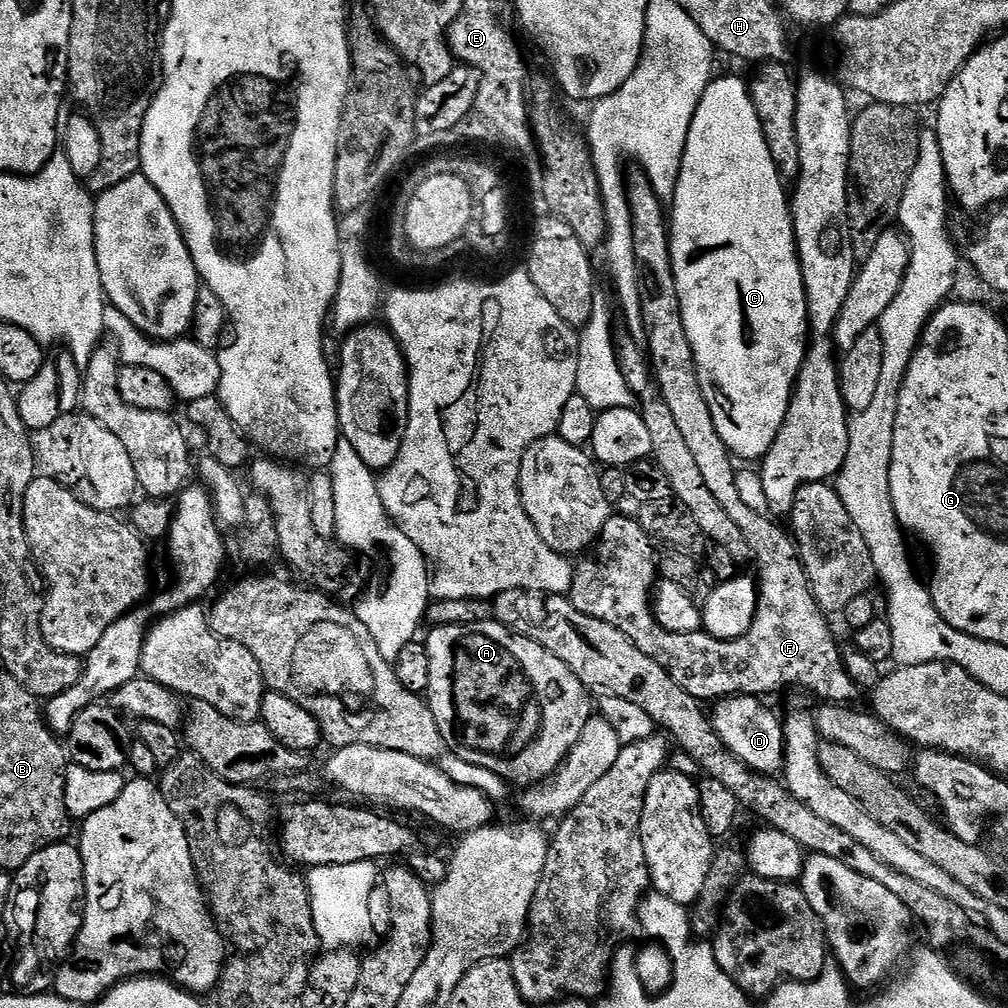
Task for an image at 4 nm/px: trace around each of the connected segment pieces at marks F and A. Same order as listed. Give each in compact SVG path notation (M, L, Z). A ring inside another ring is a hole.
M643 170L635 171L636 172L629 171L627 173L626 191L628 194L628 209L632 211L634 254L636 255L636 267L640 278L640 285L638 286L638 294L640 295L640 318L642 321L642 333L644 332L645 338L648 339L648 344L646 343L647 357L651 363L651 367L654 369L655 383L658 385L659 395L661 399L664 400L665 404L670 406L670 411L674 414L675 424L682 430L684 441L687 442L690 447L698 450L700 469L706 478L706 487L710 489L710 494L714 494L715 500L718 501L718 506L722 506L722 510L726 510L726 515L738 525L738 530L742 530L742 535L745 536L746 542L750 546L752 559L754 561L754 569L756 568L757 572L755 572L755 575L758 577L756 617L752 619L750 630L746 630L746 634L742 634L736 640L719 640L718 638L708 635L708 633L703 630L686 634L674 634L670 630L666 630L657 622L656 613L654 611L654 589L658 583L658 556L655 551L652 553L654 541L652 537L644 531L644 527L641 526L639 519L632 517L631 520L628 516L616 516L616 514L609 515L606 526L602 526L602 530L600 531L596 543L592 545L590 551L583 557L585 560L582 561L581 564L577 563L575 565L572 574L572 588L566 595L568 599L571 600L574 610L578 610L582 614L590 614L590 618L598 618L602 622L610 622L610 626L622 630L622 634L626 634L626 638L630 638L630 642L634 642L634 646L638 646L638 650L642 650L642 654L646 654L649 658L654 658L654 662L658 662L658 666L662 666L662 670L666 670L666 674L670 674L670 678L674 678L674 682L678 682L678 686L682 686L682 690L686 690L686 694L690 694L701 702L709 702L708 700L716 702L721 698L727 698L729 696L768 698L768 695L770 695L771 692L780 692L783 688L801 688L804 692L813 692L813 694L820 699L820 702L839 704L841 706L851 705L853 703L852 699L858 694L858 687L855 682L851 680L851 675L848 672L848 668L845 664L845 657L842 655L842 652L840 656L840 648L836 645L836 636L832 633L831 626L828 625L829 617L820 609L818 602L816 601L816 595L812 593L812 583L808 581L804 563L800 561L795 539L793 539L785 529L784 533L783 530L772 521L773 517L771 515L763 516L762 514L754 514L754 510L750 510L750 506L744 505L744 503L742 503L742 498L738 495L738 482L736 481L738 468L737 465L732 465L732 463L734 463L734 457L732 453L729 452L726 442L722 442L722 438L716 429L714 418L710 414L710 406L706 402L706 394L702 394L700 372L696 368L696 351L690 346L690 338L686 338L686 326L682 322L682 310L680 309L680 303L678 302L678 286L674 282L674 270L672 269L672 255L670 254L670 220L666 215L666 204L661 196L654 191L652 184L648 181L648 176Z
M495 619L487 620L481 624L471 624L470 626L447 624L446 626L432 628L429 633L428 640L426 639L426 647L430 660L430 686L426 693L426 699L434 714L434 722L438 722L438 730L444 739L445 749L451 755L462 758L462 762L482 766L482 770L490 770L513 785L516 783L524 784L523 786L532 786L554 775L560 763L568 757L570 750L578 742L578 738L582 738L582 734L586 730L586 722L591 720L594 715L594 704L588 701L590 693L585 688L584 683L570 670L570 666L566 666L566 662L562 662L562 658L554 658L554 654L550 654L550 650L538 646L538 642L534 642L525 636L516 635L506 626L497 624Z

